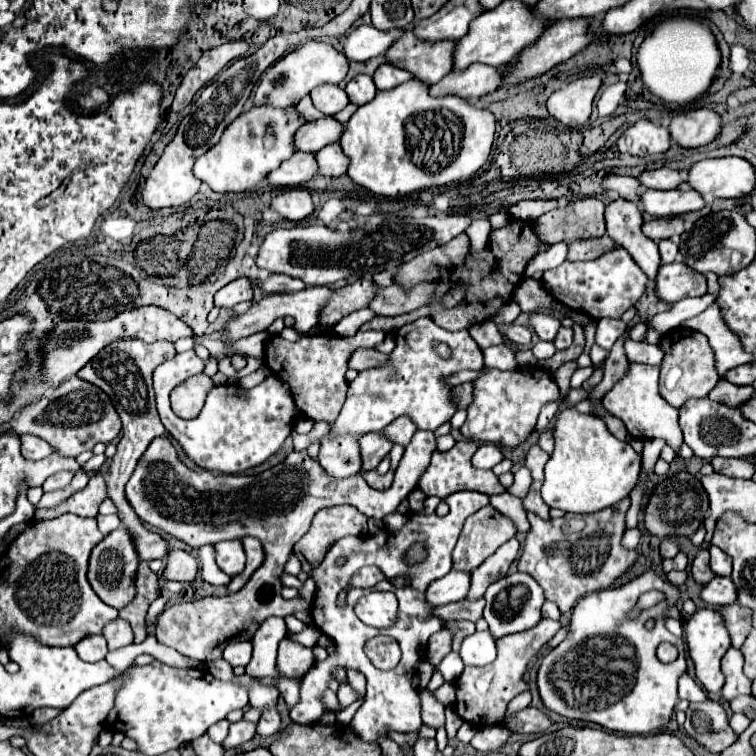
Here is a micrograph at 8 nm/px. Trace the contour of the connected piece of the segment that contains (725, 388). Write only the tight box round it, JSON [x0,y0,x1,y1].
[708,380,754,406]

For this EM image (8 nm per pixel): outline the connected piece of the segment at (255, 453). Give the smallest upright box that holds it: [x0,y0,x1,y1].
[152,349,296,474]

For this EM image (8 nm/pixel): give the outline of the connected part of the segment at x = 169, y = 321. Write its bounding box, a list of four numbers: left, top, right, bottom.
[44,306,194,386]

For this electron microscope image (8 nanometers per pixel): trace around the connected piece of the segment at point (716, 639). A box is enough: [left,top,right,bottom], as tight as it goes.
[684,608,730,692]

